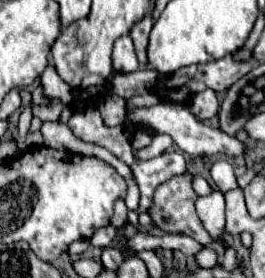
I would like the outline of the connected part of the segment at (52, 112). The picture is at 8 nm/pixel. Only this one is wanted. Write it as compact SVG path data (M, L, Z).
M51 98L51 106L33 106L33 114L39 116L43 122L45 120L59 120L63 108L65 108L65 104L61 100Z

